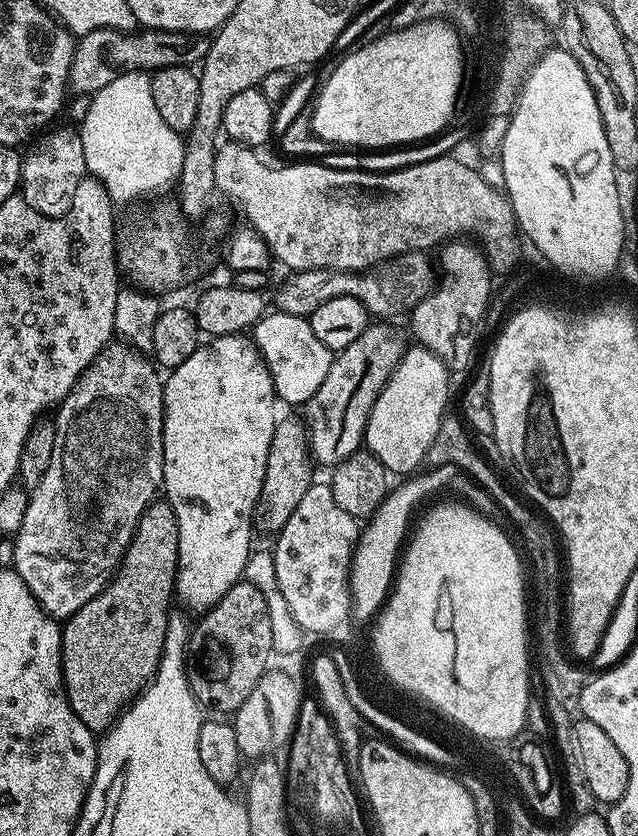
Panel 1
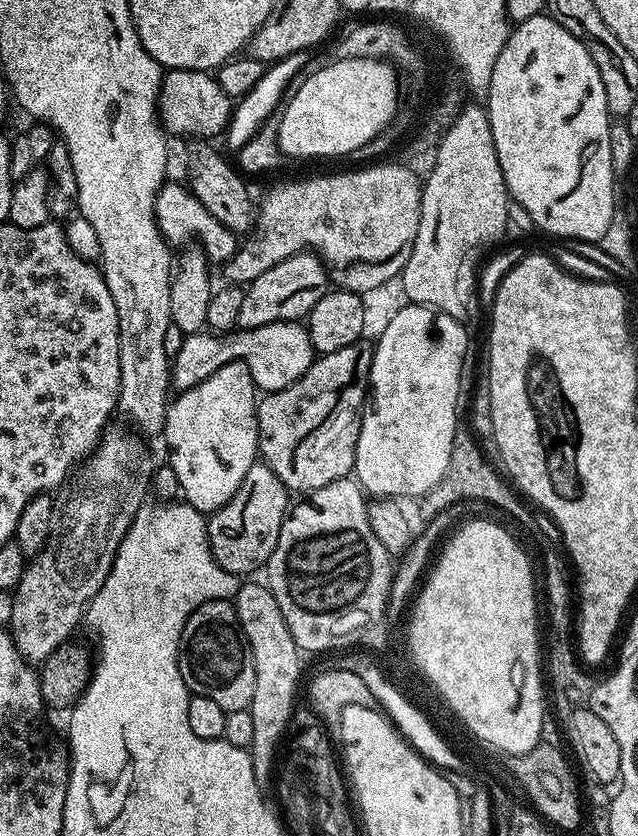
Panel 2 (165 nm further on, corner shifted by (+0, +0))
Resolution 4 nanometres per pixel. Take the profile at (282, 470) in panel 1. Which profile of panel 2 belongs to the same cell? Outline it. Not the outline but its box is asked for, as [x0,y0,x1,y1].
[208,462,290,574]

